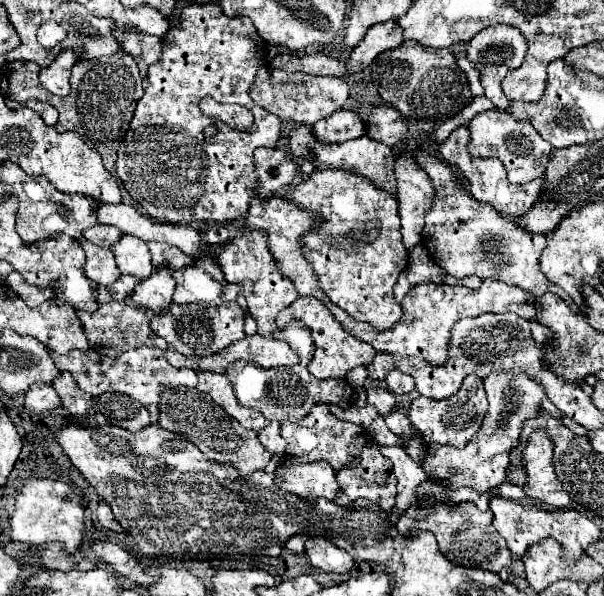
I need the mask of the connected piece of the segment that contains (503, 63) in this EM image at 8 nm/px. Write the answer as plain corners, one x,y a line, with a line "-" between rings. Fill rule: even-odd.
509,25
487,27
479,35
475,35
471,41
465,43
465,53
467,53
469,61
481,73
481,85
485,89
485,97
489,97
501,111
505,111
509,107
509,99
501,91
501,81
503,81
503,77
509,71
517,69
523,63
525,53
527,53
527,41
525,41
525,37
519,33
519,29
509,27

